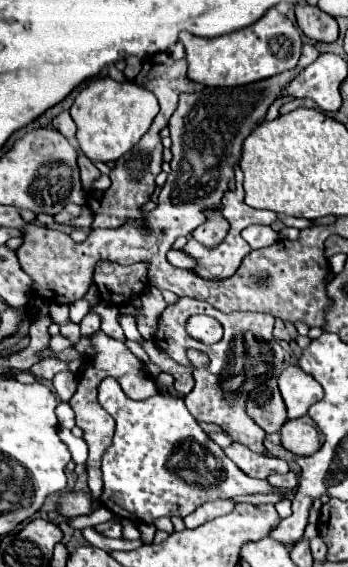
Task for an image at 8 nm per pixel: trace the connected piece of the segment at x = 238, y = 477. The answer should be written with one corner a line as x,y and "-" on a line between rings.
105,378
99,384
99,404
115,418
115,436
111,446
103,454
103,484
105,492
101,504
107,506
115,516
133,520
135,524
151,524
161,516
189,516
205,502
233,498
239,494
285,494
285,490
273,488
267,480
257,480
243,474
225,452
201,430
195,418
187,412
181,398
157,394
147,400
129,400
113,378

